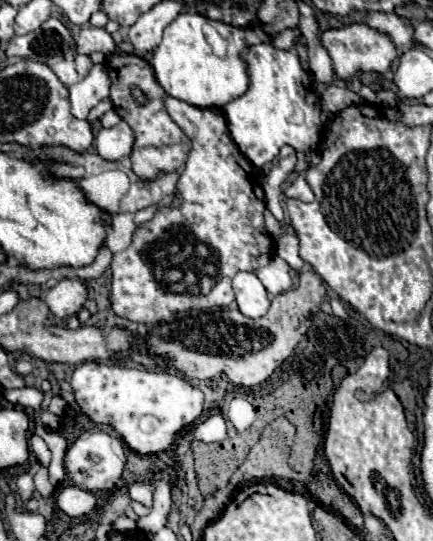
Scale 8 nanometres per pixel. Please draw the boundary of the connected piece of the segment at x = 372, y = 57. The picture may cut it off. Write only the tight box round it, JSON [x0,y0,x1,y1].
[322,23,398,79]

